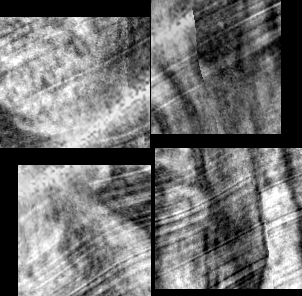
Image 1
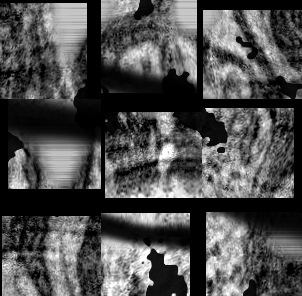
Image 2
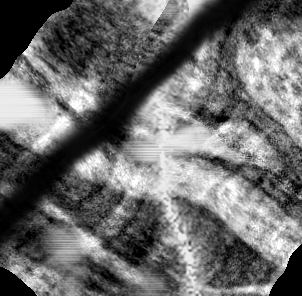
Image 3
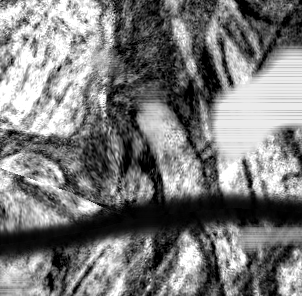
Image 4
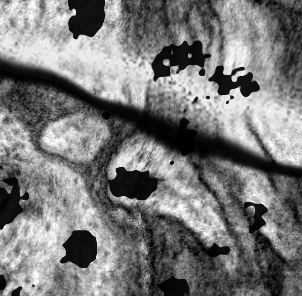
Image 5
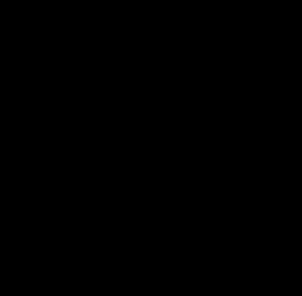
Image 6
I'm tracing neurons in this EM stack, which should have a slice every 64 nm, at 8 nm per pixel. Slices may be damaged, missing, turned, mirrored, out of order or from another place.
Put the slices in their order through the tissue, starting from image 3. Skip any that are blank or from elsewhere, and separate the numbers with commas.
3, 2, 1, 4, 5

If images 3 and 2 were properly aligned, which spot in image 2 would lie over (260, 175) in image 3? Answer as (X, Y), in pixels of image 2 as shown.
(24, 247)

